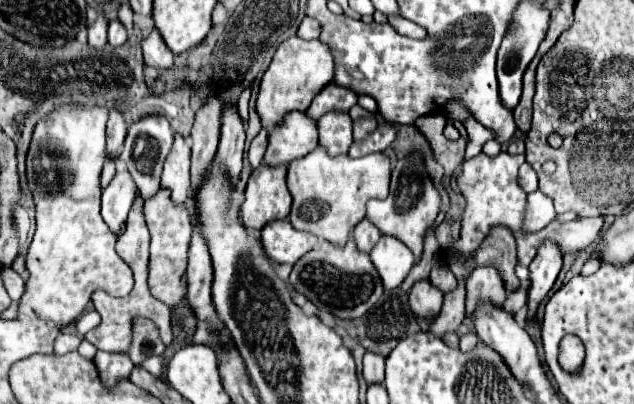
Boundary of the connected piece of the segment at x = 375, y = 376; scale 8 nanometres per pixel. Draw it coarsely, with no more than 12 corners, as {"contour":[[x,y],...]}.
{"contour":[[364,354],[366,382],[384,382],[384,356]]}

